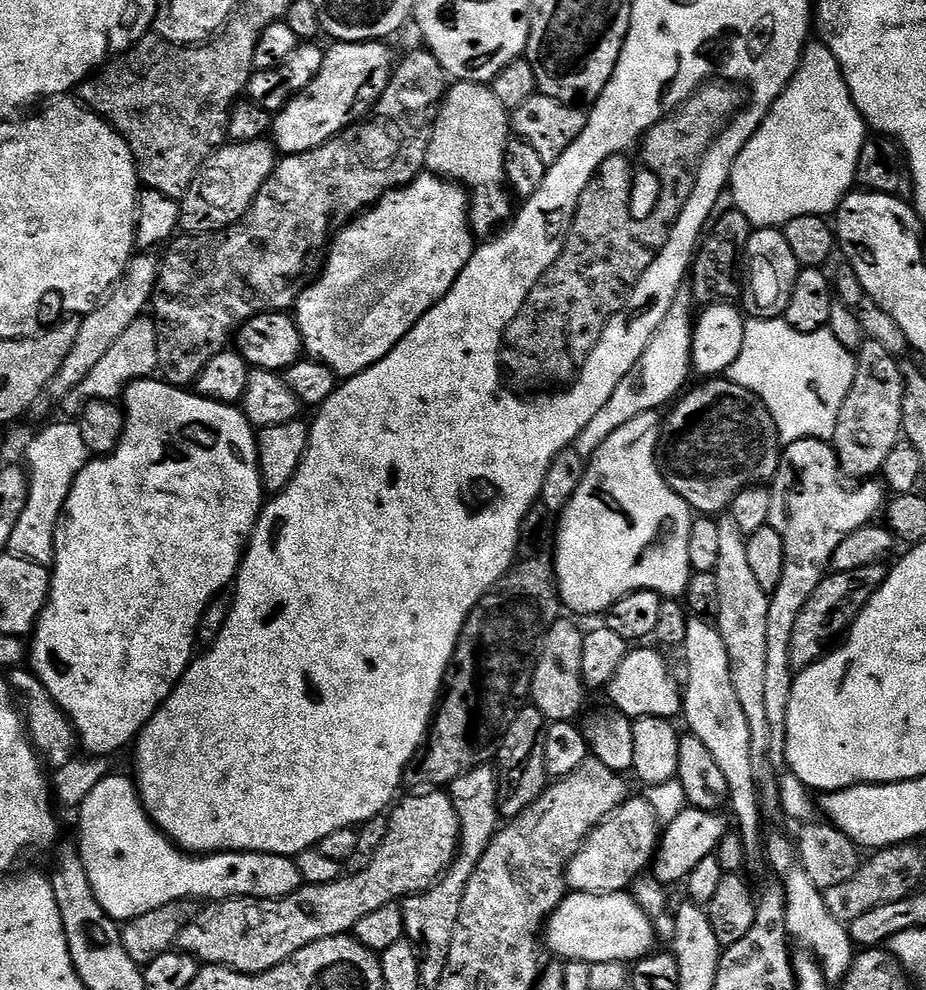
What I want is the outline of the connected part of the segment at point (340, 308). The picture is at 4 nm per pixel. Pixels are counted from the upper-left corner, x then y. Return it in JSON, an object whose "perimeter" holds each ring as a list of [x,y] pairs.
{"perimeter":[[[421,174],[403,188],[387,192],[351,224],[343,225],[327,249],[322,271],[302,289],[294,305],[294,319],[307,359],[322,362],[337,377],[347,378],[357,376],[386,358],[386,354],[390,354],[409,330],[452,289],[458,274],[462,274],[466,262],[470,262],[474,233],[468,223],[469,203],[470,197],[459,183],[435,174]]]}

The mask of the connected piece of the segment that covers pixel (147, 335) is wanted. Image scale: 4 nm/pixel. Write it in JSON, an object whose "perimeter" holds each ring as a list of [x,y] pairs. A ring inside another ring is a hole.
{"perimeter":[[[141,318],[133,322],[130,330],[106,350],[106,358],[86,374],[86,378],[70,394],[62,398],[62,404],[68,412],[79,413],[80,409],[89,400],[111,400],[113,402],[121,399],[122,393],[133,380],[142,380],[151,377],[159,369],[160,359],[158,358],[158,346],[156,345],[156,321],[152,318]]]}

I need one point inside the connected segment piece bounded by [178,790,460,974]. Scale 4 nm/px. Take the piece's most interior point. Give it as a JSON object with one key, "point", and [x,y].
{"point":[249,935]}

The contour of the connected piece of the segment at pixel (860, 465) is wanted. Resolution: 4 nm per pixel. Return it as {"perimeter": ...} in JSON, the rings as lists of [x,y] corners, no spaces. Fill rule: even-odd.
{"perimeter":[[[865,339],[864,345],[855,353],[855,357],[854,382],[850,386],[850,394],[846,394],[846,402],[842,402],[842,410],[838,414],[838,422],[834,426],[830,443],[836,449],[836,458],[843,475],[850,480],[865,480],[875,477],[883,469],[890,450],[894,450],[896,443],[902,439],[905,384],[901,361],[879,342]]]}

